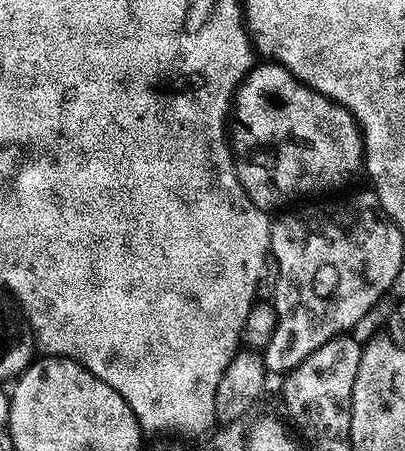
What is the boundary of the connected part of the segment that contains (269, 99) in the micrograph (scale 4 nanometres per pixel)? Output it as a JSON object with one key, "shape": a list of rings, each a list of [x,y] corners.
{"shape":[[[264,61],[264,64],[255,66],[249,71],[248,76],[240,82],[234,96],[232,110],[230,112],[230,146],[233,156],[236,160],[236,176],[238,181],[252,201],[258,205],[263,211],[272,213],[283,203],[288,203],[291,199],[296,199],[299,195],[312,195],[320,197],[323,191],[336,191],[339,187],[344,187],[356,174],[361,174],[364,166],[364,135],[360,132],[360,125],[352,115],[351,111],[347,111],[342,104],[334,102],[332,99],[327,99],[322,93],[318,93],[314,89],[310,89],[302,81],[298,81],[288,72],[281,63]]]}

